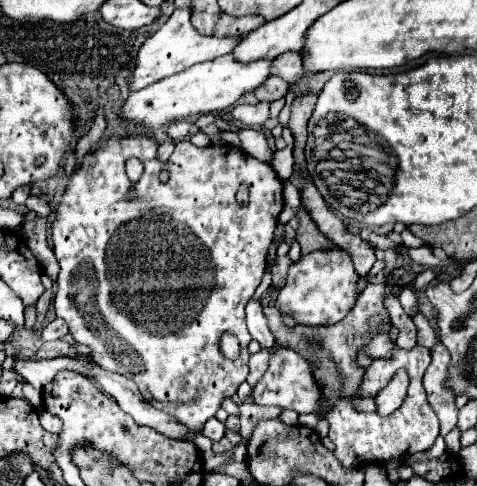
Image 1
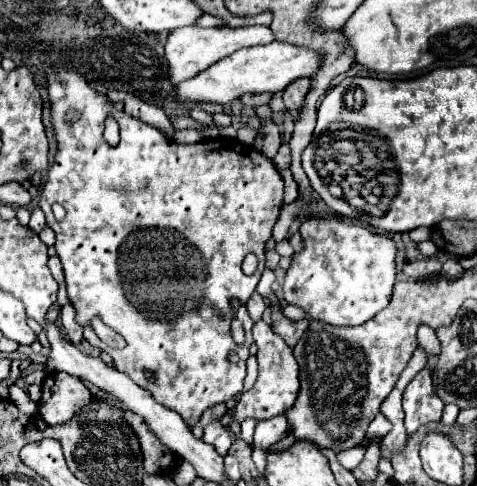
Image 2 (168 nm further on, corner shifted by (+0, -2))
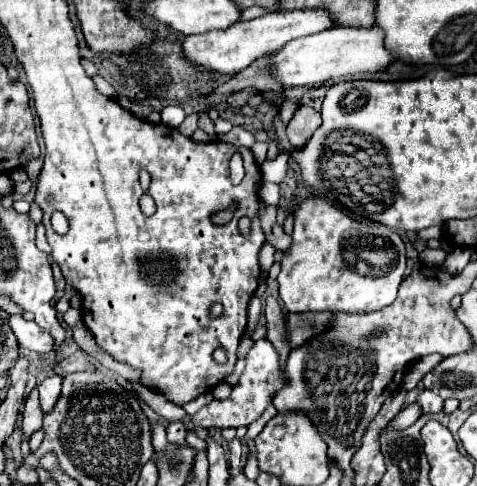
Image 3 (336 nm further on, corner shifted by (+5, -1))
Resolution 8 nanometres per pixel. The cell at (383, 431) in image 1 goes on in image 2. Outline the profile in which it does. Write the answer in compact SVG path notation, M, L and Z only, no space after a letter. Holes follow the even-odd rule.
M424 366L404 390L404 424L408 434L412 436L418 426L440 422L442 408L444 404L440 402L432 386L432 368Z

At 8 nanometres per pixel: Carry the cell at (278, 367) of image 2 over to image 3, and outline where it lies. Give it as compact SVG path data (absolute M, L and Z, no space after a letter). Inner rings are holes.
M259 339L255 341L253 349L247 353L245 357L245 369L237 381L237 385L231 389L231 395L227 399L213 399L209 405L205 405L203 409L199 409L193 417L191 423L193 427L241 427L241 425L251 425L255 419L261 417L261 413L265 411L265 407L273 401L275 393L279 389L283 389L285 381L285 373L279 369L279 355L273 349L273 345L267 339Z

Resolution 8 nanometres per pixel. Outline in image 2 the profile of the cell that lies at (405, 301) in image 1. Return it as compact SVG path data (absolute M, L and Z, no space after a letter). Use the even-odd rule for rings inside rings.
M420 326L416 336L418 336L418 344L426 350L426 354L438 354L440 342L438 342L438 338L430 326Z

